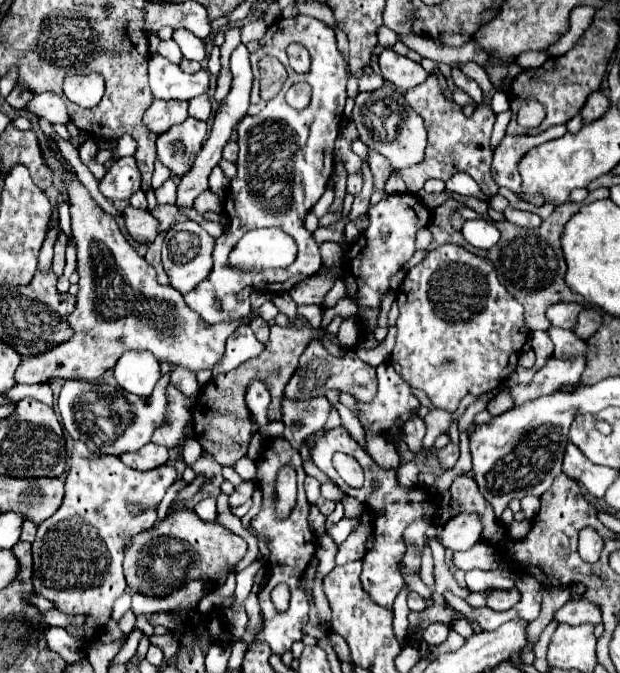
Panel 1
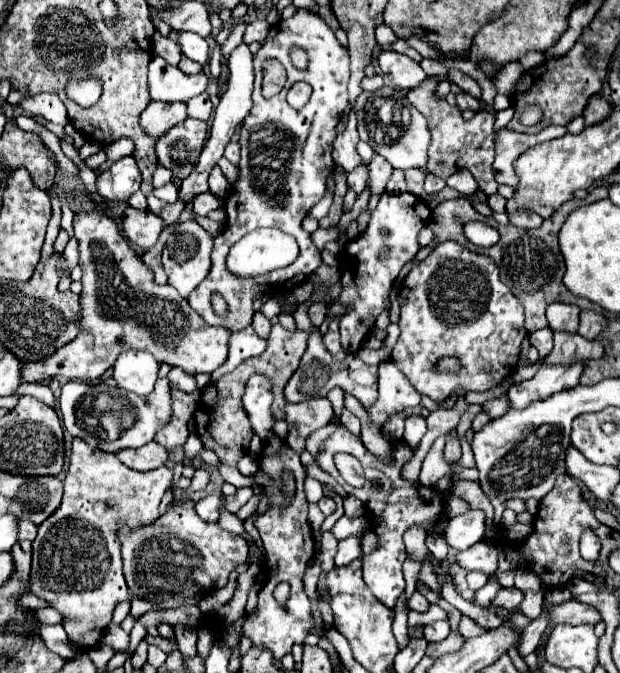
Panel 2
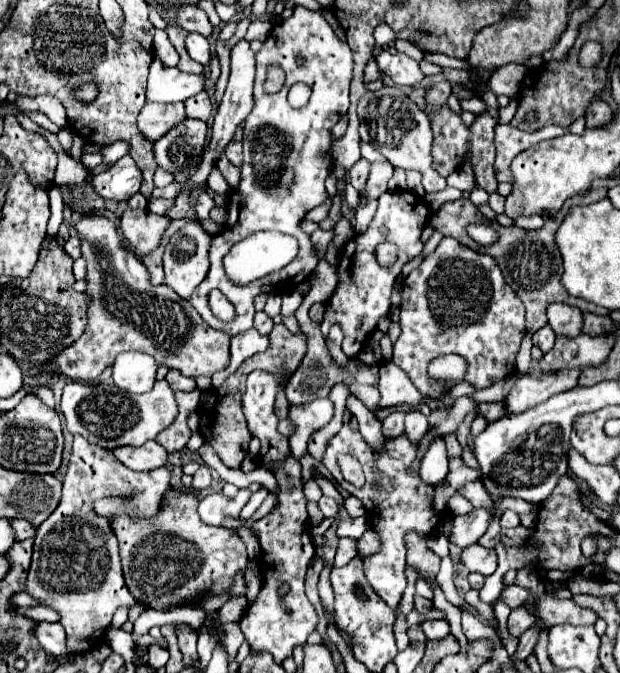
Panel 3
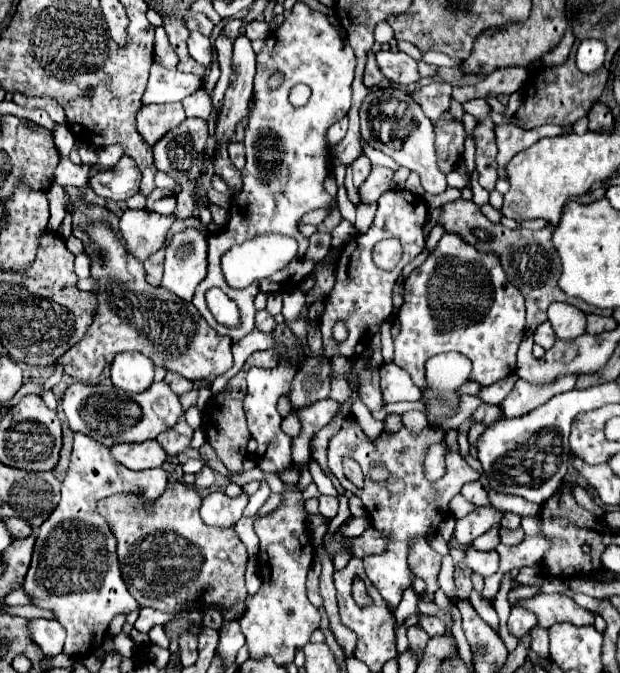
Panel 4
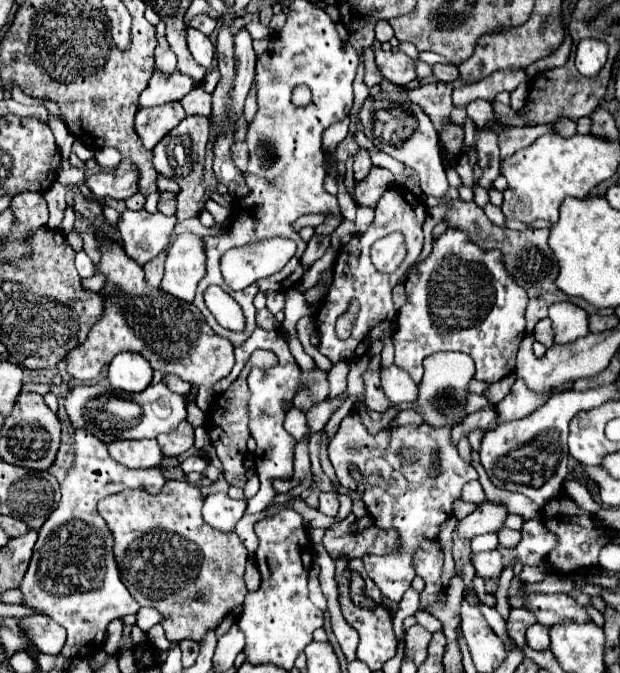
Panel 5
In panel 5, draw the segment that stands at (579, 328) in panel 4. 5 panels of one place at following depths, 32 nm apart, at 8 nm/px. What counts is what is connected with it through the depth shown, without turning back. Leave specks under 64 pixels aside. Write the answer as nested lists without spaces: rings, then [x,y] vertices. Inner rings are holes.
[[[570,302],[552,304],[548,310],[548,318],[552,320],[556,344],[566,344],[588,334],[588,314]]]

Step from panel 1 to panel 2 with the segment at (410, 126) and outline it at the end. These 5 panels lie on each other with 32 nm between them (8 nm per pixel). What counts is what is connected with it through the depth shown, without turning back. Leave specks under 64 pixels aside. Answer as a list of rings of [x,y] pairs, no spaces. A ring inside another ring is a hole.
[[[362,92],[356,100],[356,116],[358,116],[358,132],[360,132],[360,140],[364,140],[366,144],[370,144],[378,154],[382,154],[392,168],[422,168],[426,164],[428,158],[428,144],[430,144],[430,132],[426,126],[426,120],[420,112],[416,112],[412,108],[410,112],[410,122],[408,126],[400,132],[398,140],[394,140],[392,144],[376,144],[366,128],[364,122],[364,108],[368,104],[368,92]]]

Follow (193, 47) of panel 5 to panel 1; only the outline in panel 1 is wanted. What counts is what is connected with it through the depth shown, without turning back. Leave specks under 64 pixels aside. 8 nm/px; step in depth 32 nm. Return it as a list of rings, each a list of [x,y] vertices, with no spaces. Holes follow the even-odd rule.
[[[178,28],[178,30],[176,30],[176,44],[180,46],[184,58],[188,58],[188,60],[202,62],[202,60],[206,58],[204,40],[192,36],[192,32],[188,32],[188,30],[184,30],[184,28]]]

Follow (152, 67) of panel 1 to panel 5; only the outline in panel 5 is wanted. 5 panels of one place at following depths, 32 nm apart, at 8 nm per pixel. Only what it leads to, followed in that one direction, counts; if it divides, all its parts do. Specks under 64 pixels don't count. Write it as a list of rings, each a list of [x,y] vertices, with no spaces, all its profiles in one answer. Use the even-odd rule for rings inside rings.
[[[154,68],[148,88],[140,94],[140,106],[146,108],[146,106],[156,106],[156,104],[166,104],[166,102],[178,102],[196,86],[198,84],[192,76],[180,74],[178,70],[160,72],[158,68]]]

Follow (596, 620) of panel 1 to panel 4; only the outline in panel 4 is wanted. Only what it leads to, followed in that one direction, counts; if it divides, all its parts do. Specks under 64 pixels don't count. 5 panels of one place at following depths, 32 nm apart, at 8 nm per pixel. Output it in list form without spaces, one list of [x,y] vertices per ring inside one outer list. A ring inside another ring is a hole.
[[[536,594],[522,600],[520,606],[534,612],[542,628],[550,628],[556,622],[570,622],[576,626],[594,624],[594,612],[580,608],[572,598],[562,594]]]

